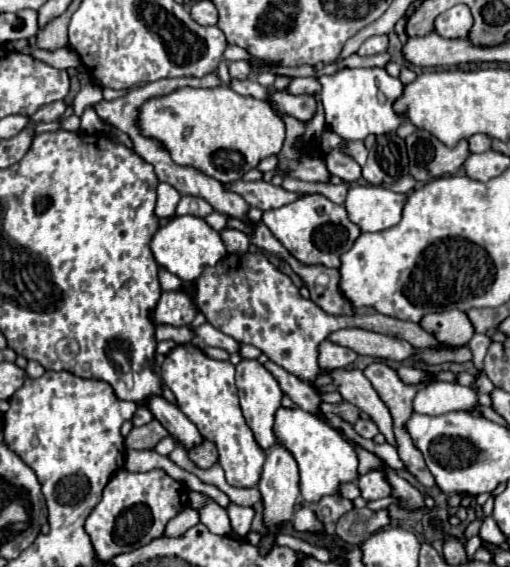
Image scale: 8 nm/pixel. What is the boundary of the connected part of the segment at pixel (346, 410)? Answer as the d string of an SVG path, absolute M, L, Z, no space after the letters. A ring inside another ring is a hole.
M322 402L319 406L319 411L324 414L338 414L342 420L346 420L350 424L354 424L358 420L358 416L360 416L360 410L354 404L350 404L350 402L342 402L342 404L324 404Z

